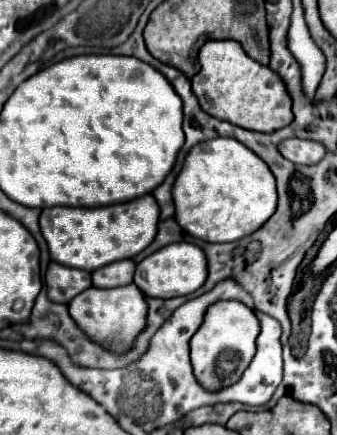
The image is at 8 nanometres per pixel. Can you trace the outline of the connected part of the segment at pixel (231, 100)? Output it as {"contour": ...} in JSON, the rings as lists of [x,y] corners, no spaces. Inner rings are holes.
{"contour":[[[207,41],[199,51],[199,63],[201,71],[191,79],[191,85],[199,105],[209,115],[261,133],[273,133],[293,121],[293,103],[287,85],[275,75],[275,71],[271,71],[271,67],[255,63],[255,59],[243,51],[241,43]]]}

